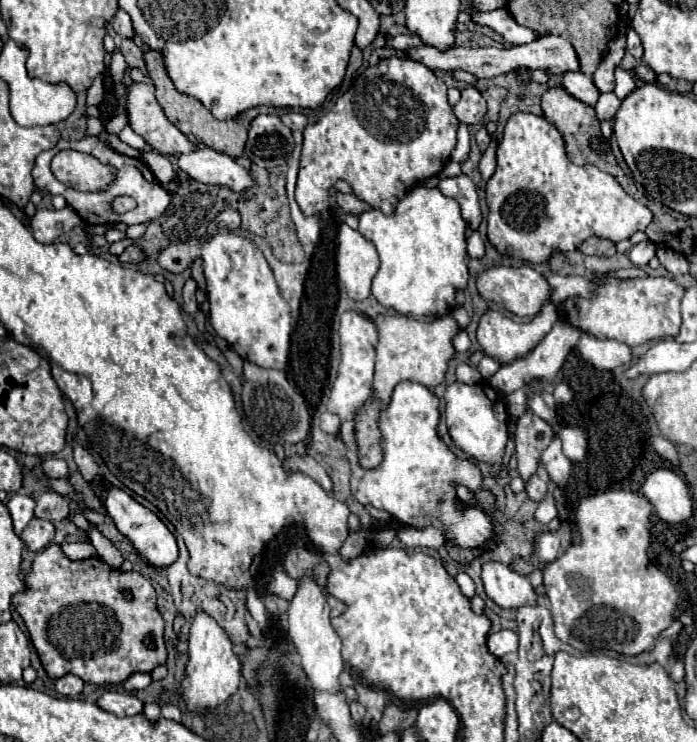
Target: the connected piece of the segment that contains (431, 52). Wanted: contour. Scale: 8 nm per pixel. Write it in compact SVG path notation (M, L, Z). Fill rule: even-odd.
M539 37L533 43L527 45L519 45L519 47L509 47L509 49L497 49L497 47L481 47L481 49L465 49L465 47L457 47L457 49L449 49L445 53L441 53L439 49L433 49L429 45L419 45L419 47L411 47L405 49L405 55L409 59L421 61L423 65L427 65L429 69L465 69L469 73L473 73L477 79L489 79L495 75L507 75L511 71L517 71L521 67L525 69L549 69L551 73L561 73L561 71L579 71L577 65L577 53L573 53L573 45L565 39L565 37Z

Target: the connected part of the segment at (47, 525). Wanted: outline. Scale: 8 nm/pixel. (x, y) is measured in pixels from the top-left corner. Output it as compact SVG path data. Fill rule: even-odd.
M33 519L25 531L21 533L21 539L31 551L43 551L55 537L55 527L51 521L45 519Z

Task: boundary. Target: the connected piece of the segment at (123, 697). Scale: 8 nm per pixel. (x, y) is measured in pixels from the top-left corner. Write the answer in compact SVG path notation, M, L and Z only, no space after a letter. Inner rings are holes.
M107 691L103 697L99 697L97 705L117 717L131 717L143 711L143 701L139 701L131 693L117 693L117 691Z

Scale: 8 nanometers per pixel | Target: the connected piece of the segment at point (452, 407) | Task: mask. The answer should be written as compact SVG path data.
M455 381L445 391L445 415L449 435L457 449L461 449L467 457L479 463L501 465L505 457L505 445L509 439L507 433L507 407L499 393L495 393L489 385L465 385Z

